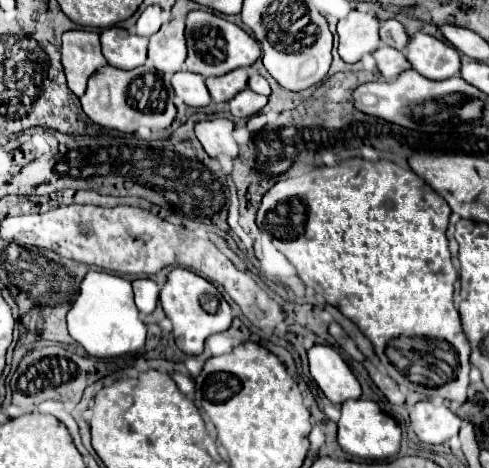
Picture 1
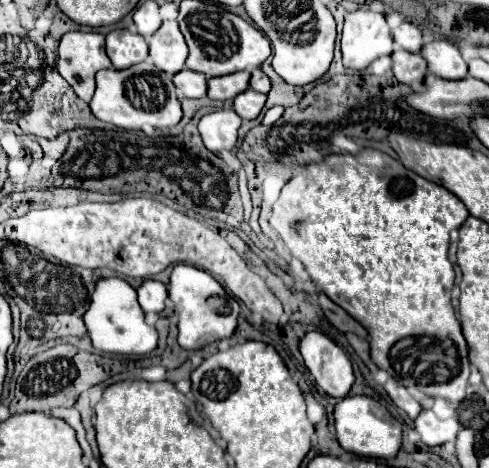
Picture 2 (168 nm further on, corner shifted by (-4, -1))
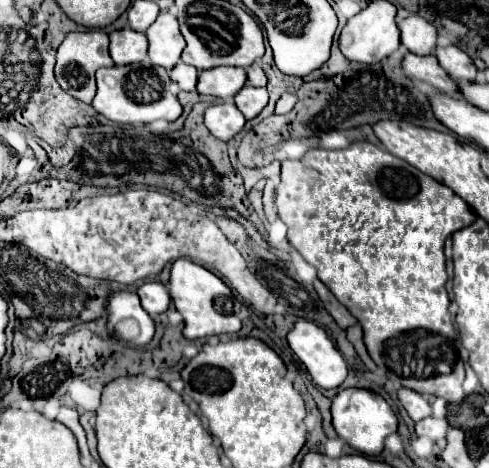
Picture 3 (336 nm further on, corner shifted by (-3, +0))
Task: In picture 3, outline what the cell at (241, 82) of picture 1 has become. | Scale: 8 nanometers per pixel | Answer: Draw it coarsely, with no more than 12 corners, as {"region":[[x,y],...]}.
{"region":[[209,68],[199,74],[197,92],[221,100],[245,86],[245,70]]}

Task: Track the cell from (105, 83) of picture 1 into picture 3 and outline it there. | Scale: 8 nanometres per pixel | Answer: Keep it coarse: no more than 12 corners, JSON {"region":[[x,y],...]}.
{"region":[[149,60],[99,68],[93,108],[121,124],[173,122],[181,104]]}

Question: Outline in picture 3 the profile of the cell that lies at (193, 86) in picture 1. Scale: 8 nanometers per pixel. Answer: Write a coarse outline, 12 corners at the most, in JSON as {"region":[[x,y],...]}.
{"region":[[179,62],[169,72],[181,90],[195,92],[197,72]]}

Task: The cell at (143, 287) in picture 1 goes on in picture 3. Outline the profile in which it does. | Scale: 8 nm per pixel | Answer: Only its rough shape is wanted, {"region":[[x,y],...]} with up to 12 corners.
{"region":[[147,282],[137,290],[143,308],[153,316],[169,308],[167,286]]}

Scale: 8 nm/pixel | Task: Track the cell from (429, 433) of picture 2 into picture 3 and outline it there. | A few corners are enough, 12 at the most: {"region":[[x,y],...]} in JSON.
{"region":[[425,418],[415,424],[417,436],[445,438],[445,418]]}

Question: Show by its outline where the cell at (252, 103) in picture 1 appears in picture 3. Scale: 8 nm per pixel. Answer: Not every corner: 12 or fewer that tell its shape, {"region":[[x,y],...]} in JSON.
{"region":[[243,86],[235,104],[251,120],[267,104],[267,90]]}

